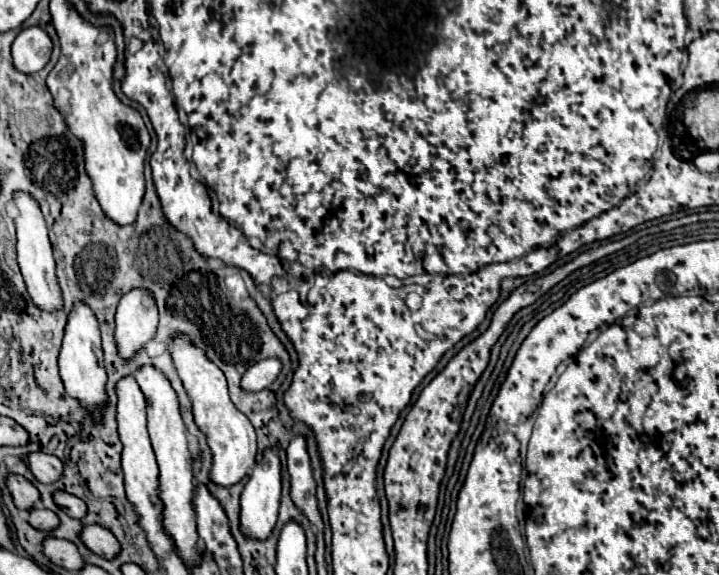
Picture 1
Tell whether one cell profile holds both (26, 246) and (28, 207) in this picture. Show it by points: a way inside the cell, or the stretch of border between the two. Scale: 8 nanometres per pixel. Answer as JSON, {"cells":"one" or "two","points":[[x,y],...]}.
{"cells":"one","points":[[29,227]]}

